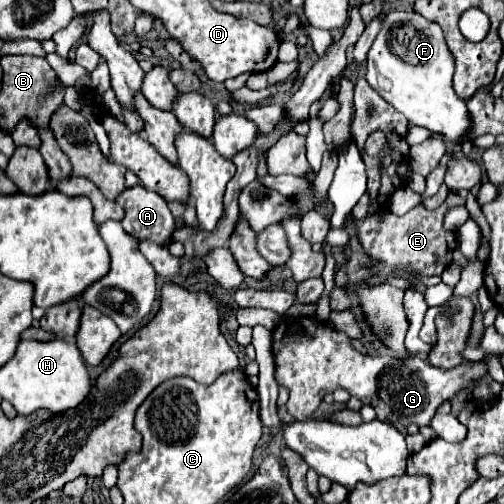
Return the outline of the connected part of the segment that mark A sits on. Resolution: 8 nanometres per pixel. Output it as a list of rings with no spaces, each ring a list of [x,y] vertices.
[[[138,183],[120,193],[116,203],[126,211],[122,225],[128,233],[134,233],[134,237],[142,241],[154,241],[162,247],[170,243],[176,223],[164,197]]]

